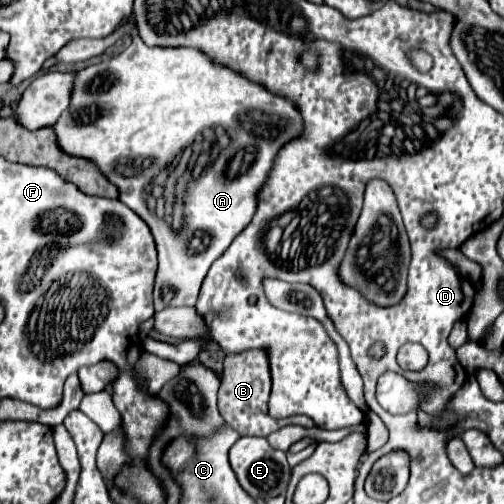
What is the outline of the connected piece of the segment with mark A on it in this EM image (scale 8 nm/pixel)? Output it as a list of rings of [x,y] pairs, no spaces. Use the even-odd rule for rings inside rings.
[[[135,37],[133,43],[117,57],[91,65],[75,75],[71,103],[53,125],[53,133],[63,153],[93,161],[99,167],[99,171],[105,175],[105,179],[117,185],[119,199],[127,207],[131,207],[141,219],[145,219],[147,225],[153,229],[157,255],[159,255],[159,267],[157,267],[155,289],[153,289],[155,307],[157,309],[193,307],[197,303],[201,283],[211,263],[223,255],[223,251],[231,245],[231,241],[251,221],[257,207],[257,191],[267,181],[269,169],[273,167],[273,157],[277,155],[281,145],[285,145],[297,133],[301,133],[301,113],[299,109],[295,109],[291,101],[273,97],[261,85],[253,85],[249,79],[231,73],[231,69],[213,65],[213,61],[209,61],[209,57],[205,57],[197,49],[147,47],[139,37]],[[217,125],[221,125],[229,133],[231,143],[219,153],[219,157],[207,169],[203,169],[197,181],[189,181],[187,191],[185,191],[183,227],[179,231],[167,231],[167,221],[161,221],[159,217],[149,215],[149,209],[143,197],[145,185],[149,185],[153,177],[165,171],[167,165],[171,165],[173,159],[187,145],[195,141],[197,131],[203,131],[207,127],[217,127]],[[195,231],[207,233],[211,241],[205,247],[205,251],[197,255],[189,255],[187,247]],[[165,289],[171,289],[175,295],[163,295]]]

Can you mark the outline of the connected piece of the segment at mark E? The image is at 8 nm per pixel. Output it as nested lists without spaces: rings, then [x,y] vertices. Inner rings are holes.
[[[241,437],[229,451],[229,461],[231,467],[241,483],[241,487],[255,499],[271,499],[281,493],[285,493],[289,477],[291,477],[291,467],[285,459],[283,451],[277,451],[269,445],[265,437]]]

